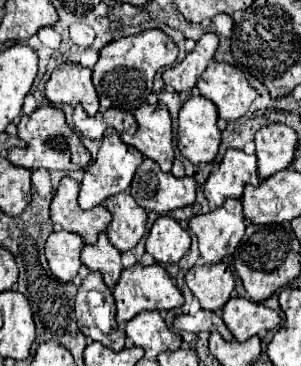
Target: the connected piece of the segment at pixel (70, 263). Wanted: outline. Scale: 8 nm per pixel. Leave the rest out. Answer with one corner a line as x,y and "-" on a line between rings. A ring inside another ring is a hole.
64,230
52,232
44,246
52,274
64,282
72,280
78,274
78,268
82,266
80,262
82,248
84,248
84,240
80,240
80,236

